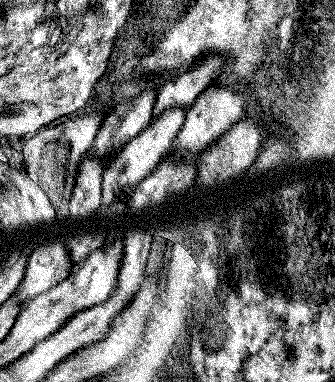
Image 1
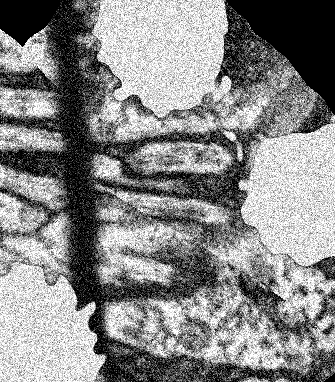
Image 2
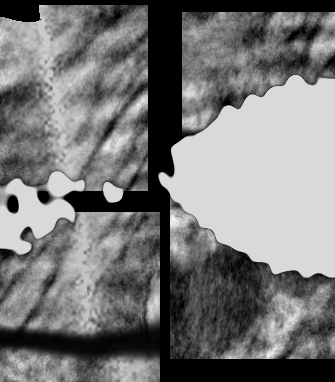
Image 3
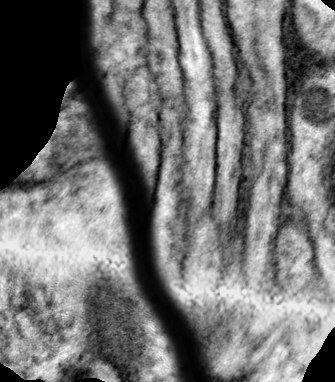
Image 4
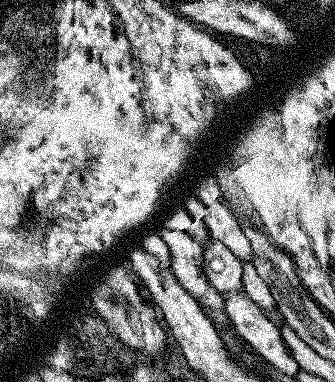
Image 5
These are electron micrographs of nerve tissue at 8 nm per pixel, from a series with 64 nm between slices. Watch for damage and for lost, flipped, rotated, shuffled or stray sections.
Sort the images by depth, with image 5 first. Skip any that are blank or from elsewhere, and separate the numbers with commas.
5, 3, 2, 4, 1

